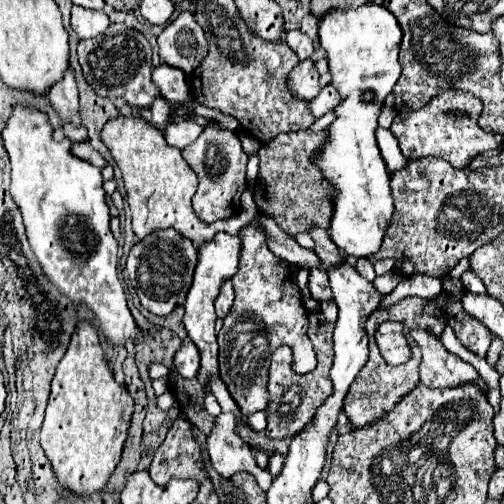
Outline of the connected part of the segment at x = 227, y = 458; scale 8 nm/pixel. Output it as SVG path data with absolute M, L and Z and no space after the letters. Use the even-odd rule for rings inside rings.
M220 413L216 417L214 427L206 439L206 451L220 477L230 479L236 471L248 471L256 475L256 481L264 491L270 487L272 477L256 465L250 449L236 431L236 419L232 413Z

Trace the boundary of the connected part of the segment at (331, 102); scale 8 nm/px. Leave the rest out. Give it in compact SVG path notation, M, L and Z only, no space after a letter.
M324 85L320 95L310 101L310 111L312 111L314 119L320 119L324 113L332 111L334 105L338 105L338 101L340 101L340 95L330 85Z

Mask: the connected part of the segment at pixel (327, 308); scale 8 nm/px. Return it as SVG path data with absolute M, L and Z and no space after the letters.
M334 300L320 303L320 311L324 314L328 322L335 323L338 317L338 308Z

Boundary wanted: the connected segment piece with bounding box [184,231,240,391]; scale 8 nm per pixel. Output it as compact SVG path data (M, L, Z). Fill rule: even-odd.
M216 233L214 239L200 247L198 251L198 267L194 273L194 281L192 287L188 291L188 299L184 303L186 307L186 315L184 315L184 327L188 331L188 337L196 343L198 351L200 351L200 373L198 373L198 381L202 383L202 387L208 391L208 383L210 377L220 377L220 369L218 369L218 343L216 343L216 331L214 331L214 323L216 323L216 313L214 313L214 297L220 289L220 283L230 279L236 269L238 269L238 253L240 253L240 243L238 237L232 237L228 233Z

